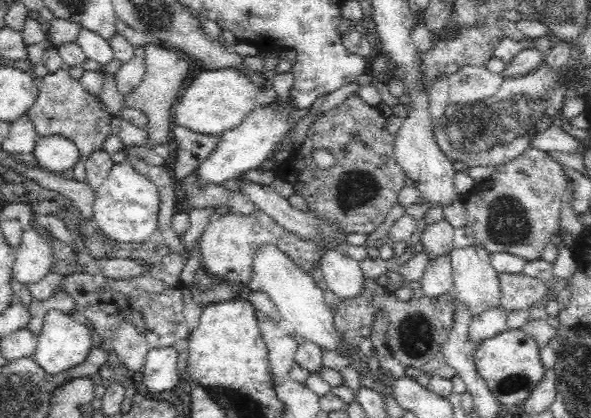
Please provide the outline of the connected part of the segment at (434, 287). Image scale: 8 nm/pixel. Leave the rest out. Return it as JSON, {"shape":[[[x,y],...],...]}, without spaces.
{"shape":[[[438,256],[430,260],[429,264],[419,281],[421,283],[424,297],[434,298],[447,294],[453,288],[453,271],[451,268],[451,257]]]}

